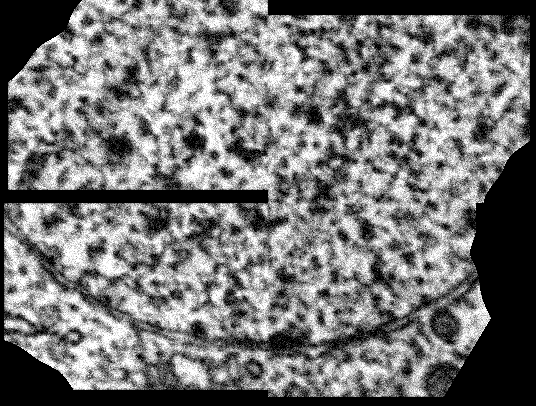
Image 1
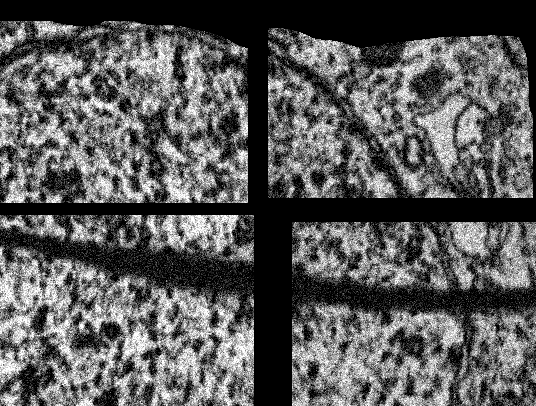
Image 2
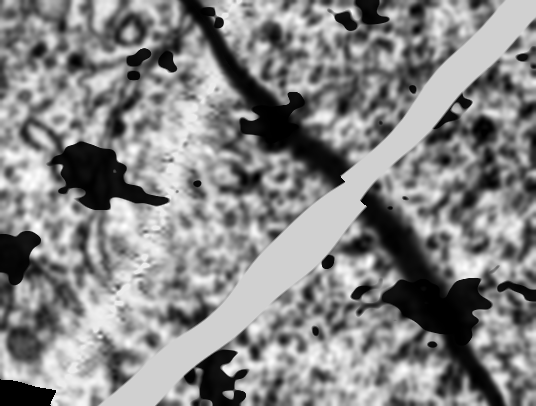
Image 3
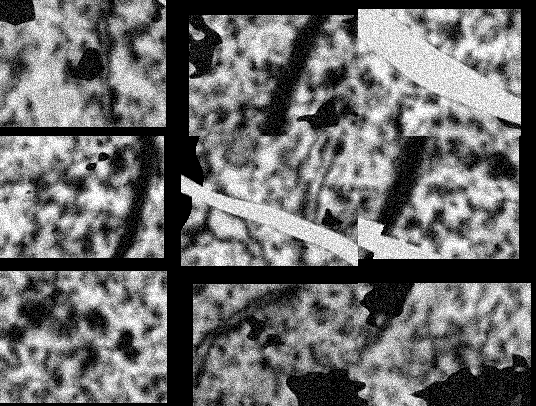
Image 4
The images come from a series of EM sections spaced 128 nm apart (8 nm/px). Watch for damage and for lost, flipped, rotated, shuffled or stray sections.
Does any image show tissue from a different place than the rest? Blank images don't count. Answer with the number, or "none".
none

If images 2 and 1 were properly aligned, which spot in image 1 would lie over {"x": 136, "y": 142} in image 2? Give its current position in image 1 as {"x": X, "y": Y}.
{"x": 412, "y": 202}

